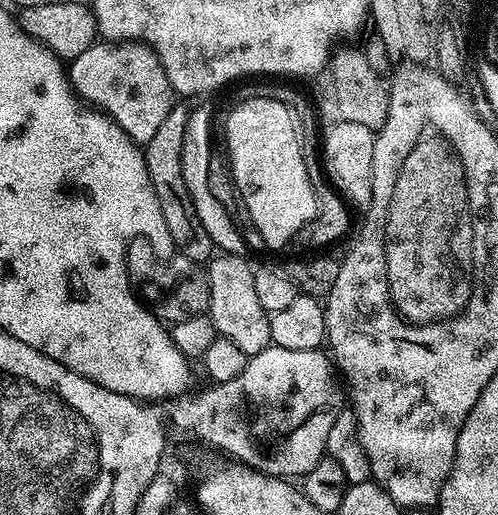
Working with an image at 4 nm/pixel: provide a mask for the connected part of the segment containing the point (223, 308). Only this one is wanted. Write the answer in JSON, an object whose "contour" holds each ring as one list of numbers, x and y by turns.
{"contour":[[217,255,208,262,209,274,209,300,208,317,213,321,218,334,231,343,236,343,249,358,263,351,271,344,269,339,269,318,263,303,255,292,255,279,253,278,254,266,248,265,245,257]]}

